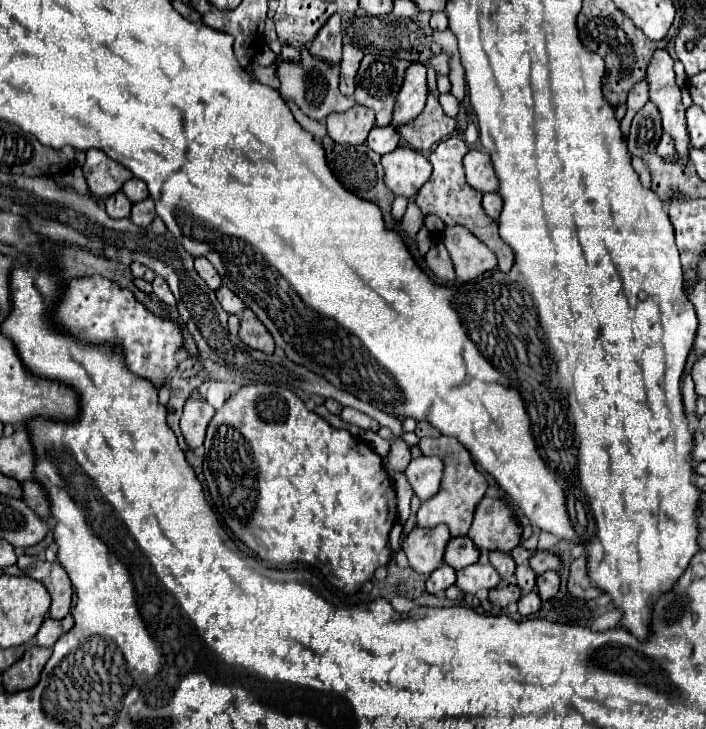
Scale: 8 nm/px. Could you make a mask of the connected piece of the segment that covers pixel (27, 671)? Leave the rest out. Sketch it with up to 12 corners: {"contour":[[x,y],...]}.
{"contour":[[26,645],[2,673],[8,693],[34,687],[52,649]]}

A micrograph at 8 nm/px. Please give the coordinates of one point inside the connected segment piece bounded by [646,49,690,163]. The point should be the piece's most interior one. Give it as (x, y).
(664, 92)

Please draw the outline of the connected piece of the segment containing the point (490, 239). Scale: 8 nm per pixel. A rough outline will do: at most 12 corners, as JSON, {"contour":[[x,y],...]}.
{"contour":[[444,137],[416,205],[446,225],[468,227],[498,257],[514,263],[482,193],[464,179],[466,141]]}

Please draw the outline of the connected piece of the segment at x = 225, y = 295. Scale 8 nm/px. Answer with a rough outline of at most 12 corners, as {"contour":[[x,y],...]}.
{"contour":[[228,287],[216,291],[216,299],[228,313],[240,315],[244,303]]}

